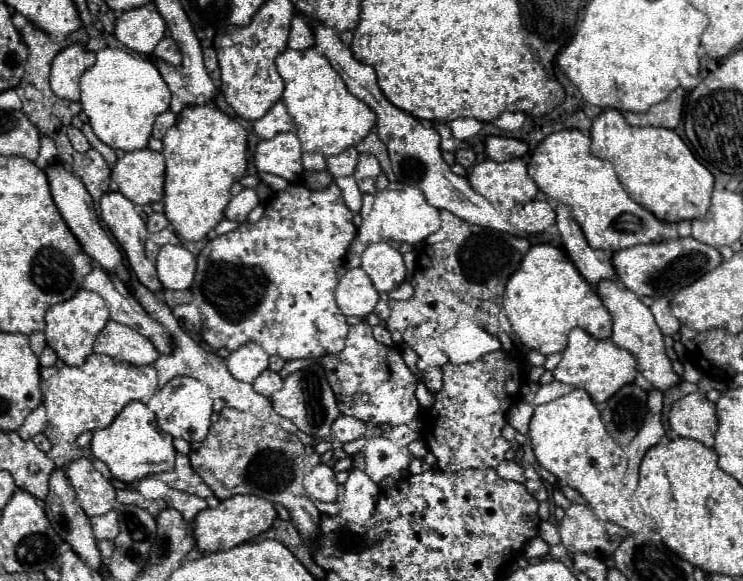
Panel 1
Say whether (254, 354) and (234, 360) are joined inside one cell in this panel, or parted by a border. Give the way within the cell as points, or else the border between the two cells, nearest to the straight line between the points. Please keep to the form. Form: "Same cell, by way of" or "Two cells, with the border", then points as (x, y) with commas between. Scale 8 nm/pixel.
Same cell, by way of (236, 358)

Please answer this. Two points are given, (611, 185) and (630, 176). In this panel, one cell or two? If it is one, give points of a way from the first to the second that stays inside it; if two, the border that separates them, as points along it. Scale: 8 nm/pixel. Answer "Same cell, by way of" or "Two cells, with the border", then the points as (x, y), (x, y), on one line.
Two cells, with the border (591, 152), (597, 158), (612, 162), (617, 171), (617, 176), (621, 180), (621, 184), (627, 189), (631, 198), (650, 211)

